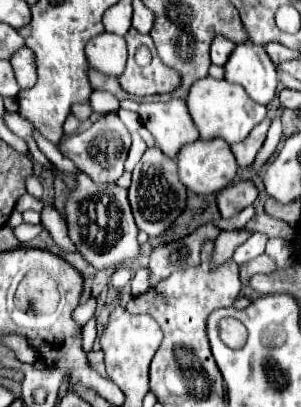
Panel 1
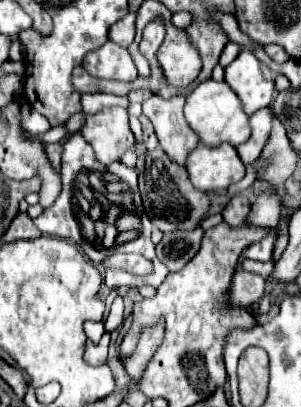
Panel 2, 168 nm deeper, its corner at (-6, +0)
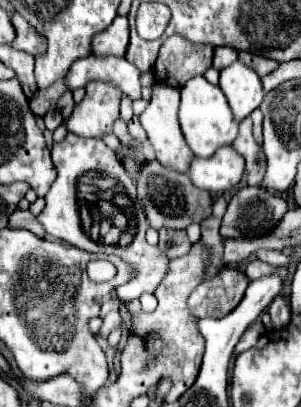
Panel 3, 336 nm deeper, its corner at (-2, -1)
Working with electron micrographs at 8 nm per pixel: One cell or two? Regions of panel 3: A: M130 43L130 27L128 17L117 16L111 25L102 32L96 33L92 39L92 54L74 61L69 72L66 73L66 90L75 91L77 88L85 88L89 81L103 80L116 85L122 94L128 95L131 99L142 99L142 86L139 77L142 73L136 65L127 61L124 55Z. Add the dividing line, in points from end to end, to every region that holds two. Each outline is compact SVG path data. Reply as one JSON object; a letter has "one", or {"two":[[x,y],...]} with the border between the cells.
{"A":{"two":[[92,54],[108,55],[123,56]]}}

